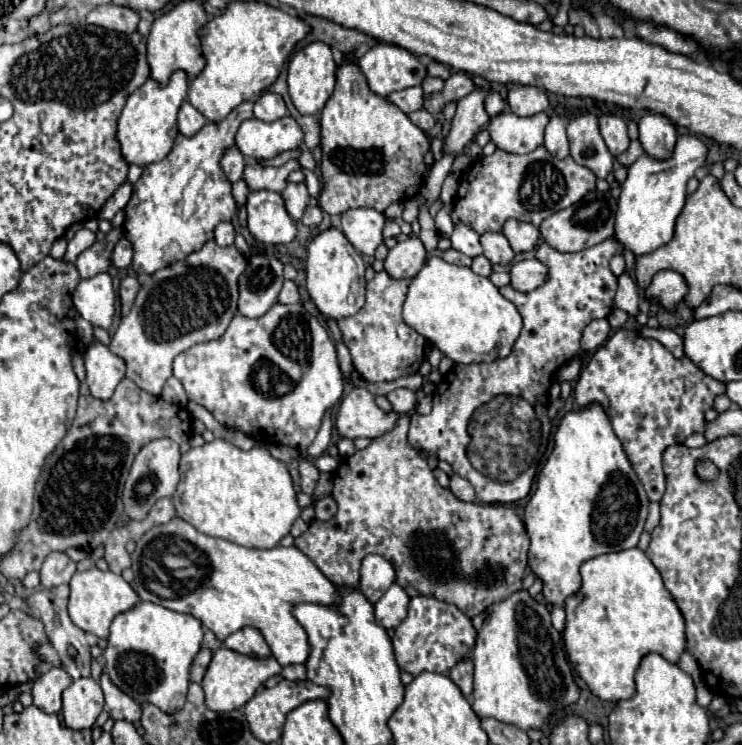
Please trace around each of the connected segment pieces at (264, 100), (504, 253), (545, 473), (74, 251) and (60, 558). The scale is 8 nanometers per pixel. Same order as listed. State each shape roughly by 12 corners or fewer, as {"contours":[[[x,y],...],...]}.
{"contours":[[[264,92],[254,102],[254,118],[274,122],[286,116],[280,94]],[[484,232],[480,244],[492,264],[508,264],[514,258],[506,236]],[[598,402],[566,412],[524,512],[546,602],[634,548],[648,496]],[[80,228],[68,242],[62,260],[74,262],[96,242],[96,234]],[[50,552],[40,568],[40,584],[68,584],[76,562],[66,552]]]}

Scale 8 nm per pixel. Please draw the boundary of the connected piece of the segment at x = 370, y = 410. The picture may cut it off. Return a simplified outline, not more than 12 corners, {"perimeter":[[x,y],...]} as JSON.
{"perimeter":[[354,388],[338,406],[342,438],[378,438],[392,430],[366,388]]}

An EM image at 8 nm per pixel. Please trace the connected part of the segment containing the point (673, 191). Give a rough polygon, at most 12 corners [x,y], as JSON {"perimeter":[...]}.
{"perimeter":[[700,138],[628,168],[616,238],[634,254],[672,240],[686,182],[704,166]]}

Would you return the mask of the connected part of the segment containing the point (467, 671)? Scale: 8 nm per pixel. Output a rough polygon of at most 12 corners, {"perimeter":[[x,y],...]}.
{"perimeter":[[466,656],[450,668],[452,682],[472,698],[472,660]]}

